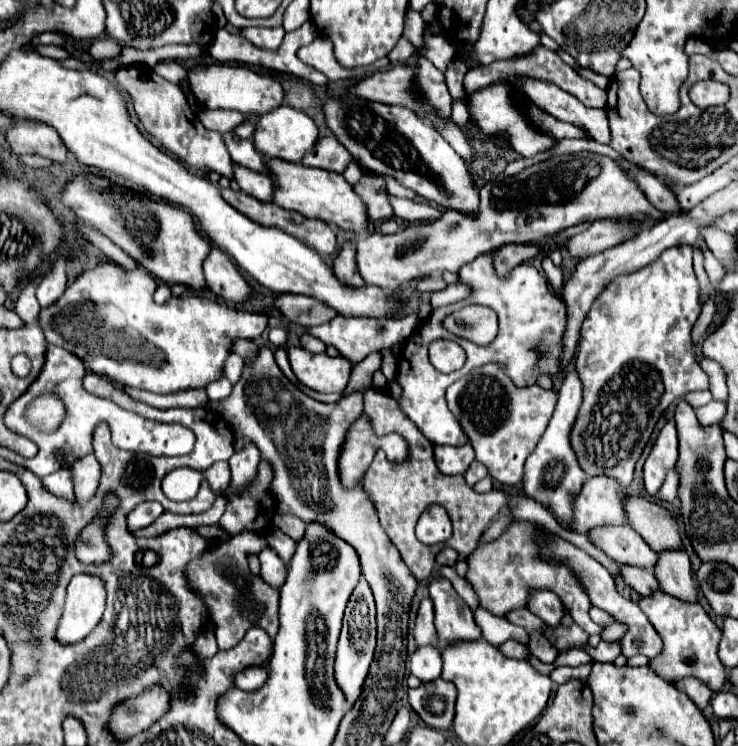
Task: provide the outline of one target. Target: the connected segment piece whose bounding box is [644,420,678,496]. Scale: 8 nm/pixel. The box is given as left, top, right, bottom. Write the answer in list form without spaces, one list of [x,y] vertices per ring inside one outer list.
[[[670,420],[662,428],[662,432],[660,432],[652,452],[650,452],[650,456],[646,458],[644,484],[646,484],[646,492],[650,496],[654,496],[660,490],[660,486],[662,486],[664,478],[666,478],[666,472],[678,460],[678,436],[676,434],[678,434],[676,432],[676,424],[674,424],[674,420]]]

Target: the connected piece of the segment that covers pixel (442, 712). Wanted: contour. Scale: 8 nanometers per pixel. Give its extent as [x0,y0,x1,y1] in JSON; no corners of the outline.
[408,678,456,730]

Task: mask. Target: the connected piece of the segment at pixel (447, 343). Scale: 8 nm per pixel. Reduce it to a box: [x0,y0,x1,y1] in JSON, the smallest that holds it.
[430,340,466,372]

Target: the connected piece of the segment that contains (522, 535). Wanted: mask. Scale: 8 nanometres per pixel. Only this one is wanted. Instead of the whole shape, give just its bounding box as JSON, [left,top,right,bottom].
[466,520,596,634]

